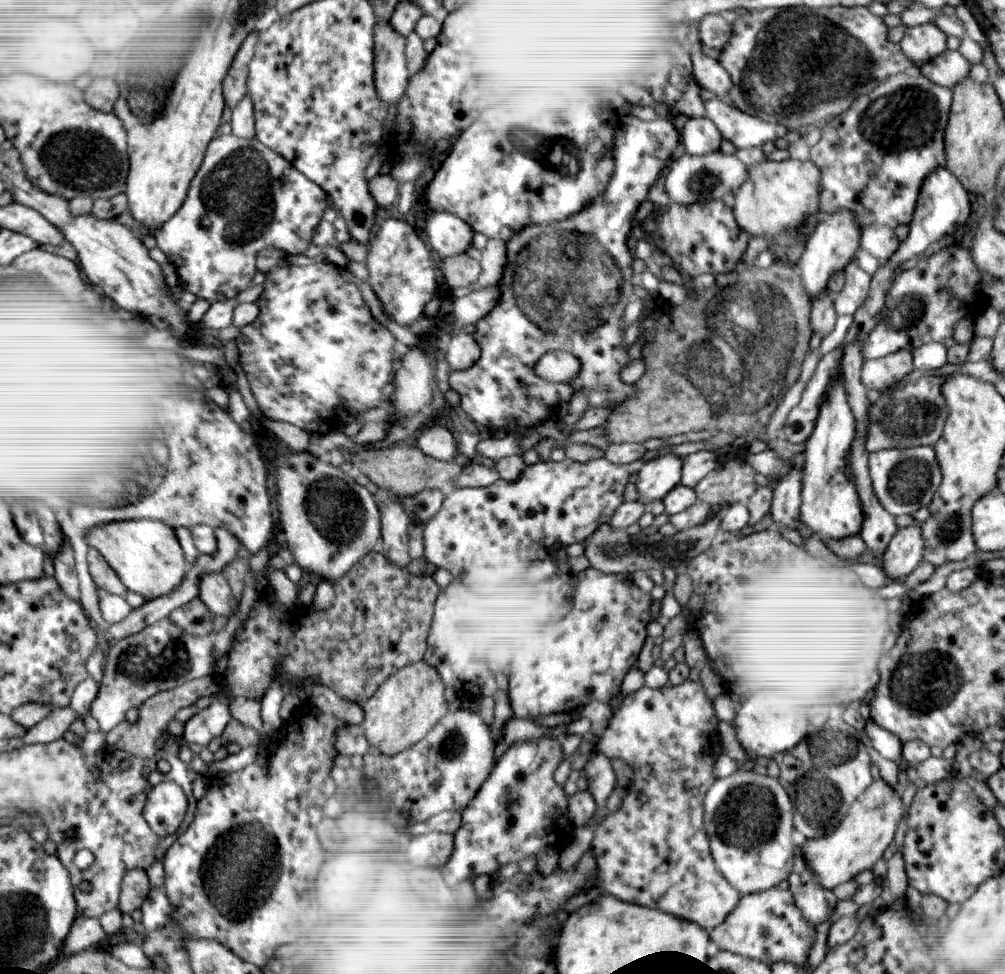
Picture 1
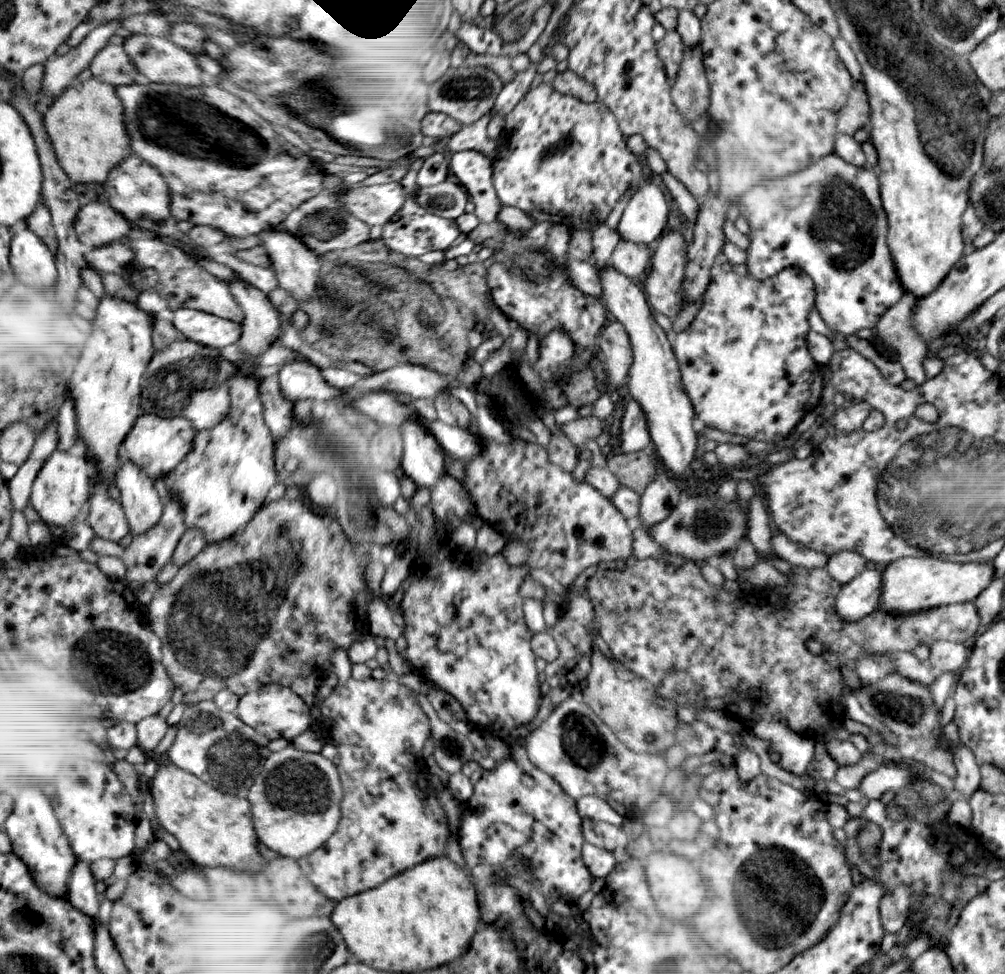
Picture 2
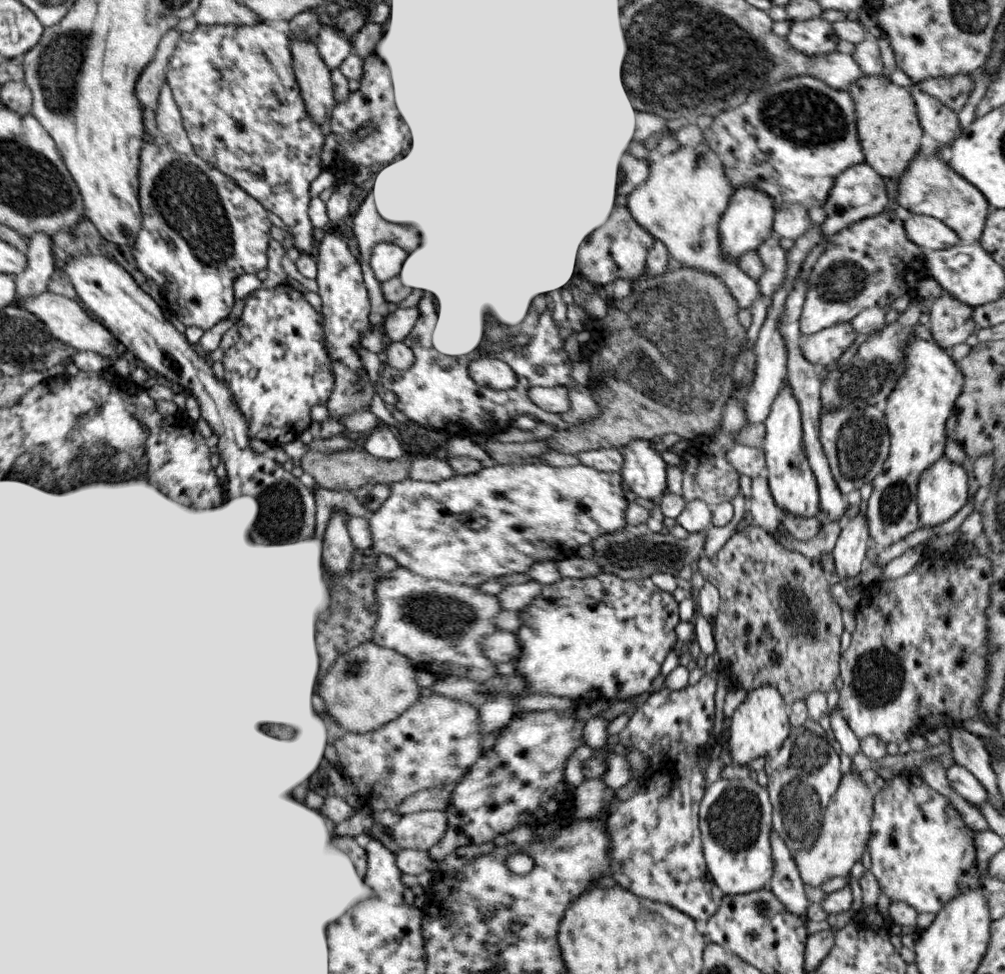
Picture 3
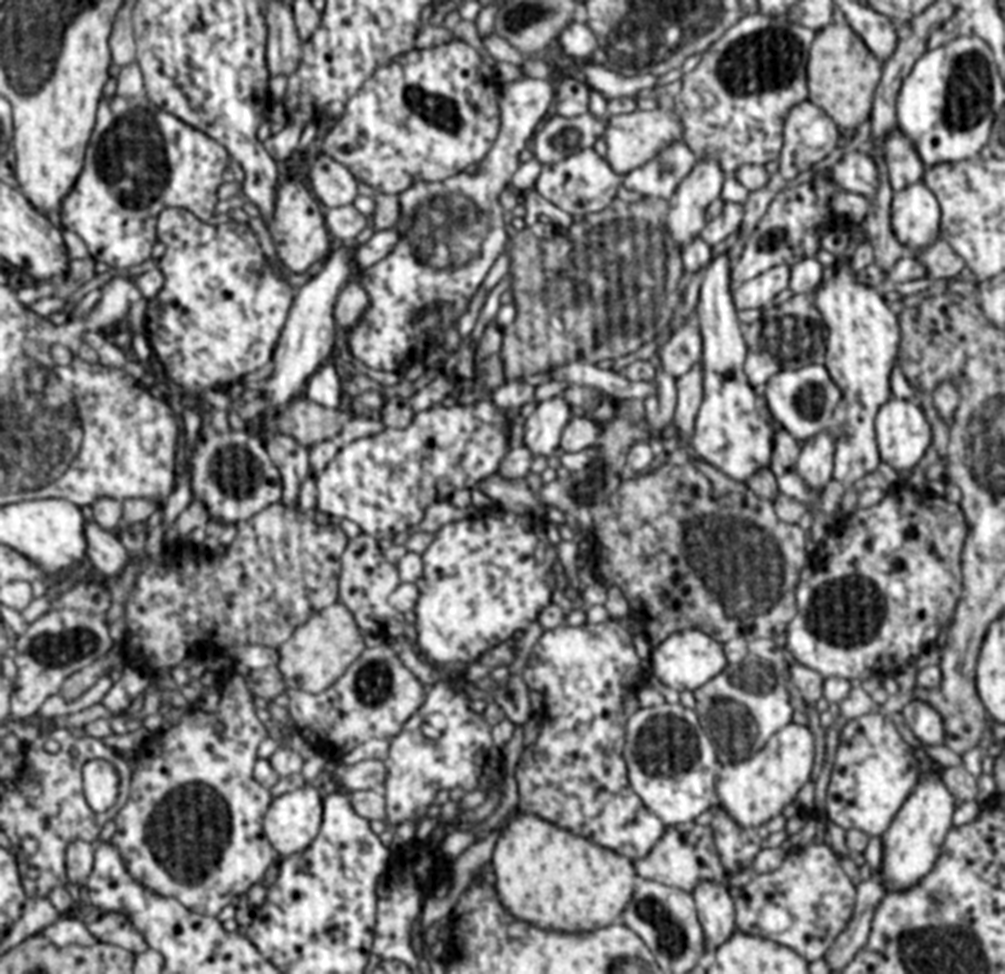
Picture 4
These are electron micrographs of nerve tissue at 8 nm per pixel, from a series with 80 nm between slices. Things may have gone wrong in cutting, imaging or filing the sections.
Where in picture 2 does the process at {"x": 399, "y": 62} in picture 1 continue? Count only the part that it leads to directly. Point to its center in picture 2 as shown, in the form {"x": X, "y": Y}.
{"x": 689, "y": 91}

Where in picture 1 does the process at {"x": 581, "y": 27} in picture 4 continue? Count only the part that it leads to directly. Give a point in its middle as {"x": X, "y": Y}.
{"x": 711, "y": 75}

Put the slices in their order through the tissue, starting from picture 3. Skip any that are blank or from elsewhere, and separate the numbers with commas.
3, 1, 4, 2

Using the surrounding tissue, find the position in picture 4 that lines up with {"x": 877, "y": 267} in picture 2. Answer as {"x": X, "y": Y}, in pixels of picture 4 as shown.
{"x": 92, "y": 198}

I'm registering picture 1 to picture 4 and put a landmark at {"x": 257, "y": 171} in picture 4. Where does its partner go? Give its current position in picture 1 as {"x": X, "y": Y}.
{"x": 358, "y": 214}

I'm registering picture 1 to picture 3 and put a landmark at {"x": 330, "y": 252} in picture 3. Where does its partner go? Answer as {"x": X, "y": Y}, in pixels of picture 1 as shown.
{"x": 388, "y": 230}

